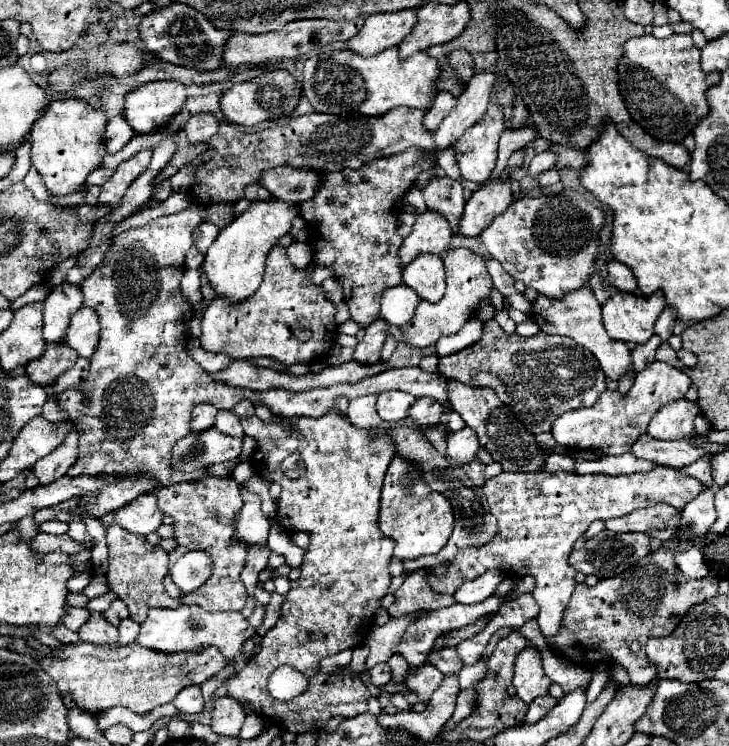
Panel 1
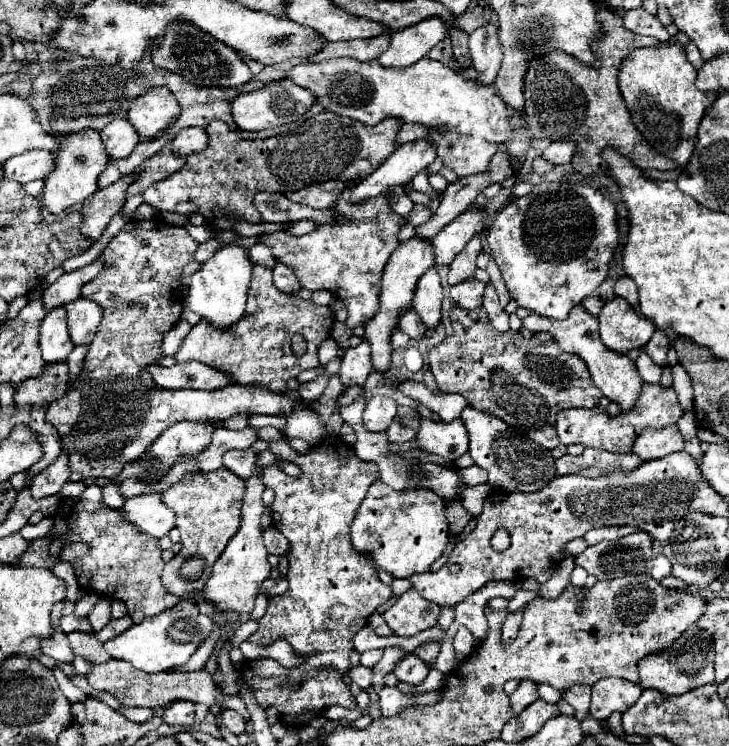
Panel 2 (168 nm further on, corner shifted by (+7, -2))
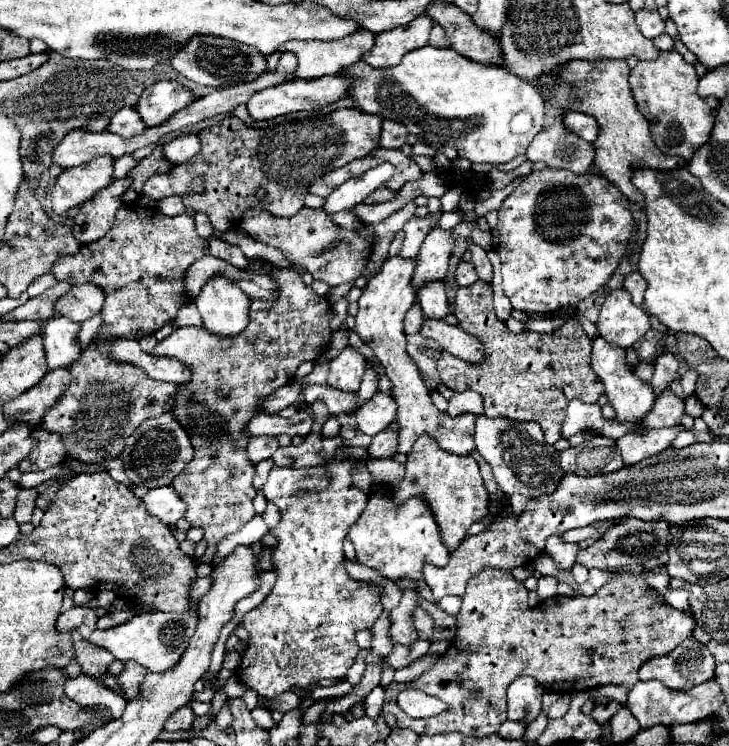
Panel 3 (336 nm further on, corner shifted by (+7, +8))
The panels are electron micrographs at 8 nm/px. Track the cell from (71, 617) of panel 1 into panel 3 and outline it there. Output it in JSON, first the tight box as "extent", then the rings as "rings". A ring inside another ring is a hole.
{"extent":[56,606,96,636],"rings":[[[74,606],[72,610],[64,612],[58,616],[58,622],[56,622],[56,628],[58,632],[74,632],[78,630],[82,636],[90,636],[92,630],[96,630],[96,610],[88,608],[88,606]]]}

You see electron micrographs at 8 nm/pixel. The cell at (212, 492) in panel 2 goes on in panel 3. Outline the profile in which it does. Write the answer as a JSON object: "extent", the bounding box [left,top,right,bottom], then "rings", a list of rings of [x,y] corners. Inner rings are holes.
{"extent":[152,260,332,562],"rings":[[[252,260],[248,270],[272,274],[276,282],[280,284],[280,298],[278,300],[252,300],[250,324],[242,334],[232,336],[232,338],[220,338],[220,336],[210,334],[204,328],[192,328],[192,326],[176,328],[176,332],[160,340],[152,350],[154,356],[170,356],[190,368],[190,380],[186,384],[180,384],[176,390],[174,404],[172,404],[172,416],[176,416],[176,420],[188,432],[192,448],[194,448],[194,458],[186,464],[184,472],[174,478],[172,486],[178,492],[178,496],[188,504],[186,520],[192,526],[198,526],[204,530],[204,540],[208,542],[208,548],[206,548],[206,554],[200,558],[202,562],[212,562],[218,542],[226,534],[238,532],[256,514],[252,506],[252,500],[256,496],[256,488],[252,486],[254,464],[248,460],[248,454],[244,452],[244,446],[248,444],[248,440],[240,436],[240,428],[244,428],[244,424],[248,424],[248,420],[256,416],[256,404],[260,404],[264,396],[270,396],[276,388],[286,386],[294,378],[294,372],[298,370],[302,362],[306,360],[316,362],[318,358],[322,358],[332,340],[330,302],[324,296],[316,296],[312,288],[302,282],[302,276],[296,270],[292,268],[270,270],[268,264],[262,268],[258,260]]]}

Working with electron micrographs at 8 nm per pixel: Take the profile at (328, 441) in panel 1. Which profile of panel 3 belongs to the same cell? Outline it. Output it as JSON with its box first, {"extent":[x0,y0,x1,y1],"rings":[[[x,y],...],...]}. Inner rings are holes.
{"extent":[236,460,382,700],"rings":[[[332,460],[326,468],[314,466],[300,470],[274,466],[262,492],[272,504],[280,508],[282,514],[280,524],[270,530],[270,534],[278,540],[272,554],[276,584],[264,598],[264,602],[242,618],[242,626],[248,630],[250,637],[236,674],[248,688],[272,700],[296,686],[310,688],[322,678],[344,678],[360,652],[354,640],[356,632],[372,628],[372,624],[382,614],[382,604],[380,590],[376,590],[376,586],[356,582],[344,570],[342,542],[348,536],[350,524],[356,522],[356,518],[368,504],[368,496],[352,484],[350,462]]]}

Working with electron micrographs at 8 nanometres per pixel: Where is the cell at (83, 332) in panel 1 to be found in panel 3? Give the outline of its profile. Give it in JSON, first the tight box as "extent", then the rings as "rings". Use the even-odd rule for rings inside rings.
{"extent":[54,284,104,322],"rings":[[[76,284],[56,300],[54,310],[60,316],[68,316],[70,320],[84,322],[100,312],[104,302],[104,292],[96,284]]]}

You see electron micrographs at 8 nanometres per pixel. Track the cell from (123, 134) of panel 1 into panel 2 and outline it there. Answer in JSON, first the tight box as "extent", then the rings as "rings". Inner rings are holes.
{"extent":[100,118,140,158],"rings":[[[114,118],[100,136],[110,158],[126,158],[140,142],[140,136],[126,118]]]}

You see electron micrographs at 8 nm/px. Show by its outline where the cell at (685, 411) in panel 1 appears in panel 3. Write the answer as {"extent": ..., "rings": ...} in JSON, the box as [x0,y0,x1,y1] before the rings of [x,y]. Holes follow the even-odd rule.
{"extent":[616,428,678,466],"rings":[[[676,428],[648,430],[646,434],[628,432],[616,440],[616,448],[624,460],[624,466],[634,466],[634,464],[670,448],[670,444],[676,436],[678,436]]]}

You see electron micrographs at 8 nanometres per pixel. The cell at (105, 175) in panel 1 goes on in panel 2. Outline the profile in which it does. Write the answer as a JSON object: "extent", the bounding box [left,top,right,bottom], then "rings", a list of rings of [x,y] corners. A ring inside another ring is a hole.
{"extent":[100,166,122,188],"rings":[[[108,166],[108,168],[100,174],[100,188],[106,188],[106,186],[114,184],[114,182],[116,182],[116,180],[120,180],[120,178],[122,178],[120,170],[118,170],[118,168],[114,168],[114,166]]]}

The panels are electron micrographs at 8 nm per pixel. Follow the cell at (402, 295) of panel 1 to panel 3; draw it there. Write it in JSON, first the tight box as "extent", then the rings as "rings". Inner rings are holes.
{"extent":[420,320,484,364],"rings":[[[424,320],[420,330],[426,338],[436,340],[448,354],[466,360],[468,364],[482,364],[484,362],[484,346],[476,336],[464,332],[458,326],[450,326],[444,320]]]}

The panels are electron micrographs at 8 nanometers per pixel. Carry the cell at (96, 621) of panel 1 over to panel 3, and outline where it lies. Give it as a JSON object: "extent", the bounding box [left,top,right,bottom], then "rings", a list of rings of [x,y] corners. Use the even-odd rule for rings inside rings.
{"extent":[72,632,114,680],"rings":[[[72,632],[72,640],[74,640],[74,650],[76,650],[76,660],[82,668],[82,674],[84,676],[90,676],[94,680],[102,678],[108,674],[108,666],[112,664],[114,656],[104,650],[104,648],[98,648],[90,642],[86,642],[80,632]]]}

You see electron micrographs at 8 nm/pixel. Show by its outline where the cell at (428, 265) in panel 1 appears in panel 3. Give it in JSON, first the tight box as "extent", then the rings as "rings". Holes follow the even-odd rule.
{"extent":[418,282,450,320],"rings":[[[428,282],[420,292],[418,292],[418,304],[422,306],[424,314],[434,320],[444,320],[450,310],[448,310],[448,298],[442,282]]]}

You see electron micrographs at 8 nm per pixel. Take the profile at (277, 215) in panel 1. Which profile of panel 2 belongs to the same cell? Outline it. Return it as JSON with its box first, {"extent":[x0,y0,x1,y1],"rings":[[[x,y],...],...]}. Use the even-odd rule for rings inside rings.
{"extent":[183,242,254,328],"rings":[[[238,242],[222,244],[210,260],[202,264],[198,272],[192,274],[188,284],[188,296],[184,298],[183,305],[192,312],[200,314],[204,320],[212,322],[216,328],[228,328],[238,322],[246,308],[246,294],[252,280],[254,262],[248,256],[248,250]]]}

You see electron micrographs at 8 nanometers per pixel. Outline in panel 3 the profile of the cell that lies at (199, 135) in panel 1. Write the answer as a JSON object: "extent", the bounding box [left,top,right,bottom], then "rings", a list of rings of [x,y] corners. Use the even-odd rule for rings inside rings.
{"extent":[164,134,200,166],"rings":[[[184,134],[184,136],[178,136],[176,140],[164,144],[164,158],[168,162],[172,162],[174,166],[188,162],[198,152],[200,152],[198,134]]]}

